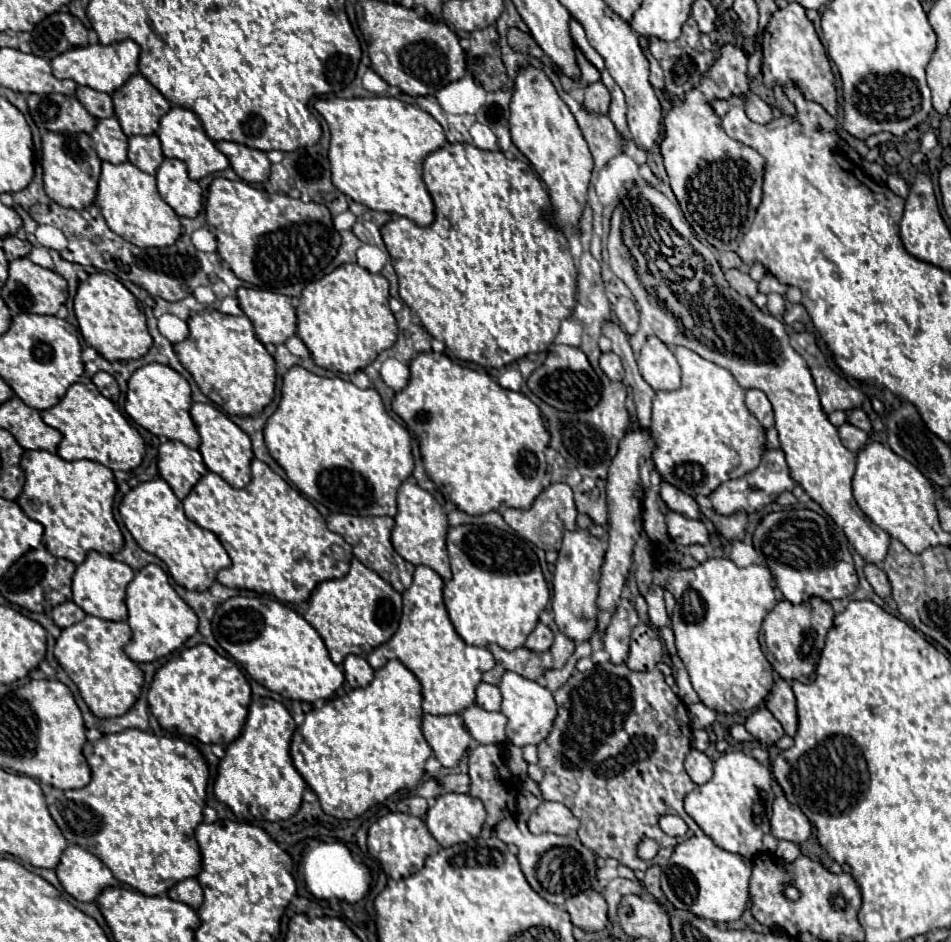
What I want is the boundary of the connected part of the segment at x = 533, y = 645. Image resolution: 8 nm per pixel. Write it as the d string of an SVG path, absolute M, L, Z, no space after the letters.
M538 622L534 632L526 640L526 648L534 650L534 652L544 652L544 650L548 650L552 646L552 642L554 642L554 632L550 630L550 626Z

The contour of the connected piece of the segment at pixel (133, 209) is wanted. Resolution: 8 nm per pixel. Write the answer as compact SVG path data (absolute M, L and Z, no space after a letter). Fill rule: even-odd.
M104 162L102 164L96 200L100 204L102 216L106 218L106 224L110 226L110 230L138 248L172 246L182 234L180 216L158 196L156 178L142 172L130 162L124 162L124 164Z

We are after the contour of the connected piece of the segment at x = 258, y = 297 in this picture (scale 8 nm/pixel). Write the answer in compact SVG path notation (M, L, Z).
M238 288L242 312L252 320L262 344L284 344L296 334L296 308L290 296L258 288Z

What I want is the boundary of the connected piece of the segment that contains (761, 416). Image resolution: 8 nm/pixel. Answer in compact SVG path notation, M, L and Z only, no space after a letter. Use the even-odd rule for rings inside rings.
M746 390L746 406L748 410L760 420L760 424L768 430L774 424L774 410L770 400L766 398L766 394L762 394L762 390Z

